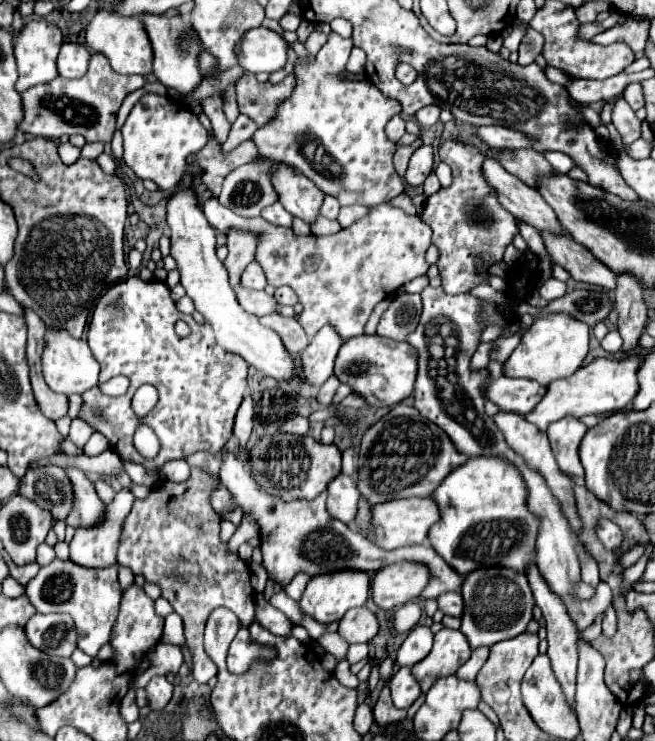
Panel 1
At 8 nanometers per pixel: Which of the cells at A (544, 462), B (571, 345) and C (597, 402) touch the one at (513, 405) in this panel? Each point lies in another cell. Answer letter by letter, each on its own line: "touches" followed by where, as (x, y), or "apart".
A: touches (512, 412)
B: touches (525, 378)
C: touches (538, 402)

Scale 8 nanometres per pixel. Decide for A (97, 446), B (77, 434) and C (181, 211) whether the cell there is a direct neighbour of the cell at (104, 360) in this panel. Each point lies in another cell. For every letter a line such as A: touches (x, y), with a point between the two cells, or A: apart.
A: touches (104, 436)
B: touches (86, 422)
C: touches (224, 348)

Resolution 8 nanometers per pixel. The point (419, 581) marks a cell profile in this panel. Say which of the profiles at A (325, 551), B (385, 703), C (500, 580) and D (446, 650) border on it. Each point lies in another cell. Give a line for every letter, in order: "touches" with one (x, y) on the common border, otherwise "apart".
A: touches (412, 562)
B: apart
C: apart
D: apart

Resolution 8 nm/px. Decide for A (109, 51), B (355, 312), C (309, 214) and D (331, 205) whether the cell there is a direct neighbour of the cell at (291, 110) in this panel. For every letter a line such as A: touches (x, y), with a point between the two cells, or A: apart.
A: apart
B: touches (379, 203)
C: touches (294, 168)
D: touches (333, 197)

